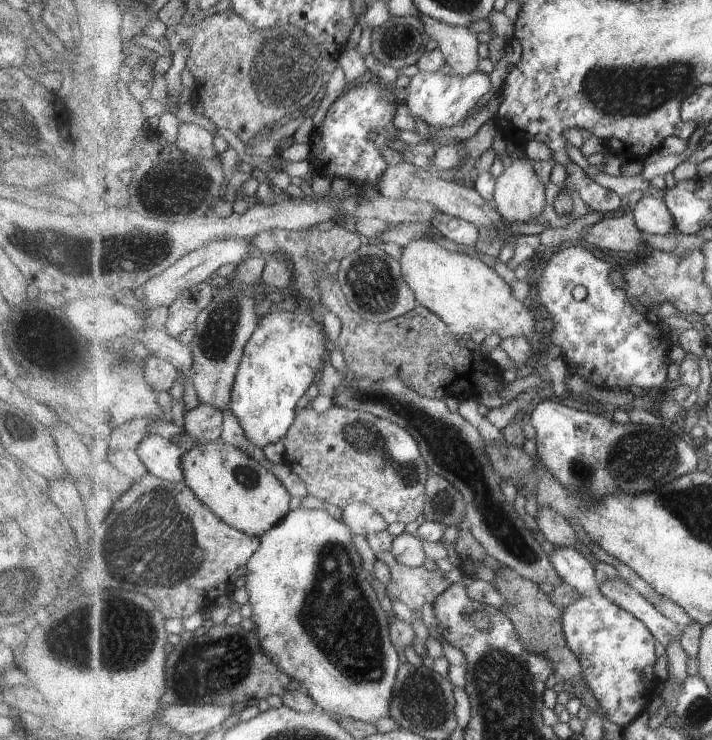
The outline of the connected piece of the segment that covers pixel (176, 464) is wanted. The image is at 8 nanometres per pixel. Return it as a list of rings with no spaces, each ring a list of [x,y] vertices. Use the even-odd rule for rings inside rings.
[[[151,433],[137,448],[136,453],[148,470],[169,482],[184,480],[183,450],[171,439]]]

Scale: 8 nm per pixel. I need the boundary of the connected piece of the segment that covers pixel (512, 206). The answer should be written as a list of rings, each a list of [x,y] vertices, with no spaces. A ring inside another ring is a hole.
[[[513,160],[506,167],[503,174],[495,180],[493,203],[501,216],[511,223],[529,224],[535,222],[534,219],[543,214],[545,206],[548,205],[548,195],[546,194],[545,183],[541,182],[537,176],[532,162]]]

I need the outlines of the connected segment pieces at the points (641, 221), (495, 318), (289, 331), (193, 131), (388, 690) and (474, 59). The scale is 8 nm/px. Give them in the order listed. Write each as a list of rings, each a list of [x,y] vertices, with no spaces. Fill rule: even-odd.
[[[646,195],[636,202],[633,208],[635,224],[643,232],[664,235],[678,230],[673,215],[664,200]]]
[[[413,240],[411,244],[401,249],[400,263],[402,266],[403,278],[415,292],[418,304],[438,314],[451,326],[456,335],[471,335],[474,332],[482,331],[486,336],[497,334],[501,339],[511,336],[524,336],[532,344],[538,346],[536,338],[539,338],[537,320],[531,314],[532,306],[525,306],[523,300],[519,301],[513,296],[511,286],[489,268],[485,262],[478,257],[473,258],[465,253],[456,253],[447,248],[439,246],[436,242],[428,240]]]
[[[287,308],[262,315],[257,330],[245,346],[242,360],[236,365],[238,371],[229,408],[235,414],[245,437],[260,449],[286,438],[295,422],[295,402],[299,402],[305,396],[305,392],[313,386],[313,382],[317,382],[321,368],[325,368],[332,346],[320,322],[321,319],[307,312],[307,309],[305,312],[292,312]]]
[[[181,123],[176,145],[185,154],[191,154],[197,158],[217,158],[219,154],[215,151],[215,135],[209,130],[194,123]]]
[[[297,507],[291,510],[288,516],[279,524],[276,524],[271,530],[263,534],[261,537],[260,549],[249,560],[248,577],[246,578],[245,588],[248,592],[248,603],[252,610],[251,619],[255,623],[255,629],[252,630],[257,634],[263,650],[266,650],[267,656],[271,657],[273,664],[287,672],[291,678],[297,680],[301,684],[302,689],[311,696],[319,706],[323,706],[327,712],[333,712],[341,717],[355,720],[365,720],[365,722],[375,722],[381,717],[391,717],[391,702],[395,696],[395,682],[401,666],[399,660],[399,652],[391,642],[391,620],[389,620],[387,605],[384,598],[381,597],[373,572],[365,570],[363,566],[363,558],[359,556],[359,552],[353,546],[353,538],[351,538],[352,529],[348,523],[337,520],[335,516],[331,516],[324,509],[306,509],[305,507]]]
[[[423,15],[427,24],[427,34],[435,40],[437,48],[445,54],[447,66],[451,68],[453,76],[469,76],[479,72],[477,62],[481,60],[479,54],[479,40],[477,33],[473,34],[462,26],[451,26],[430,16]]]

